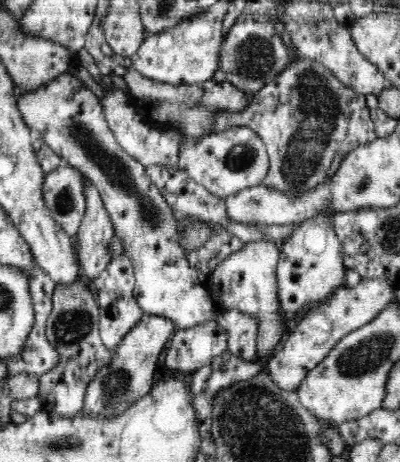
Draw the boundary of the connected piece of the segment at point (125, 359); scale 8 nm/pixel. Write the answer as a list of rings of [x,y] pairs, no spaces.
[[[144,314],[141,321],[119,343],[117,351],[112,354],[111,363],[101,369],[99,375],[95,375],[95,381],[87,385],[85,405],[81,412],[99,413],[103,410],[104,415],[119,415],[119,411],[123,411],[130,403],[135,403],[150,392],[159,357],[176,330],[175,323],[170,319]]]

